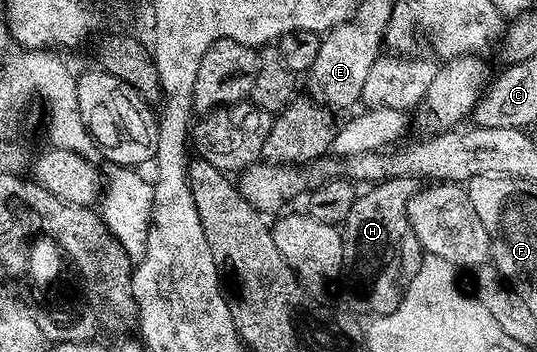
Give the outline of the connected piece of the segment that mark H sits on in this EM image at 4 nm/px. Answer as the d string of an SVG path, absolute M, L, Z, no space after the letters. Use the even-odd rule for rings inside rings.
M409 175L384 179L366 190L356 198L349 217L341 224L343 270L355 302L354 310L364 311L367 317L378 317L397 309L408 285L417 277L417 269L421 269L425 252L407 220L407 203L415 196L416 180Z

